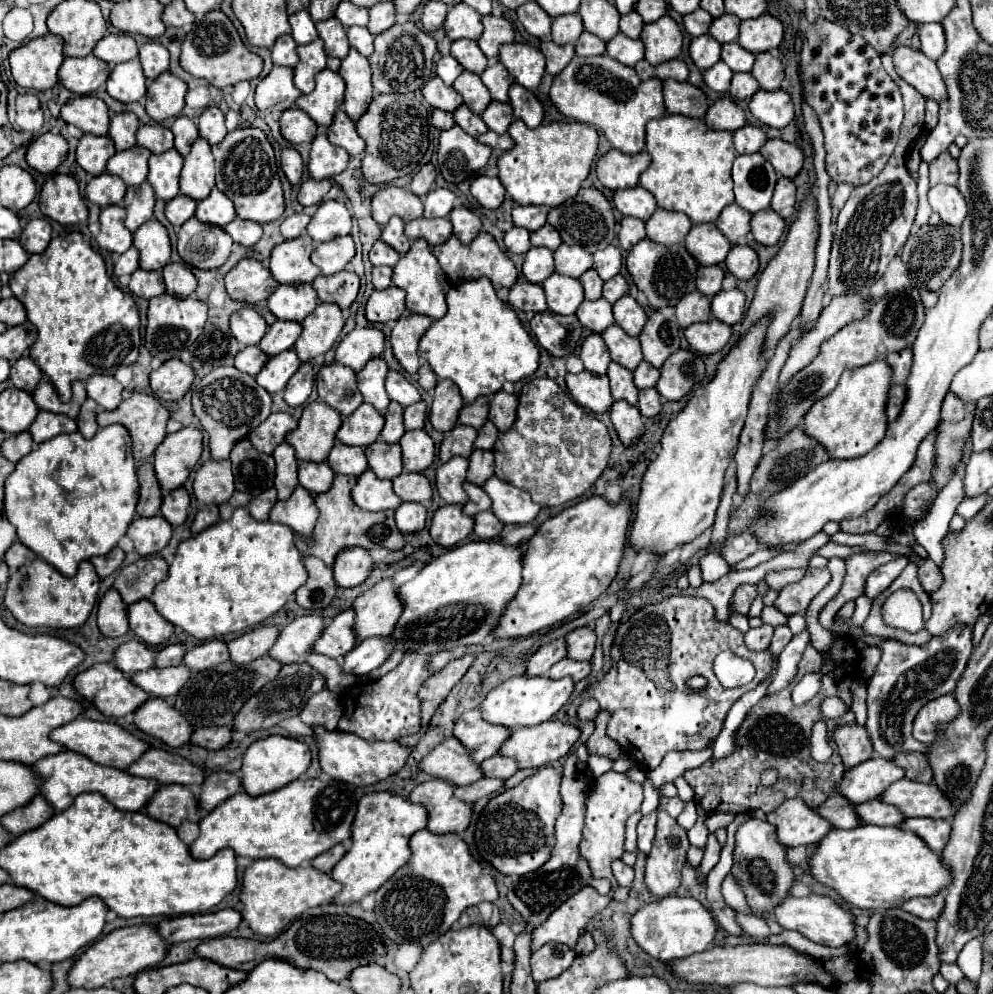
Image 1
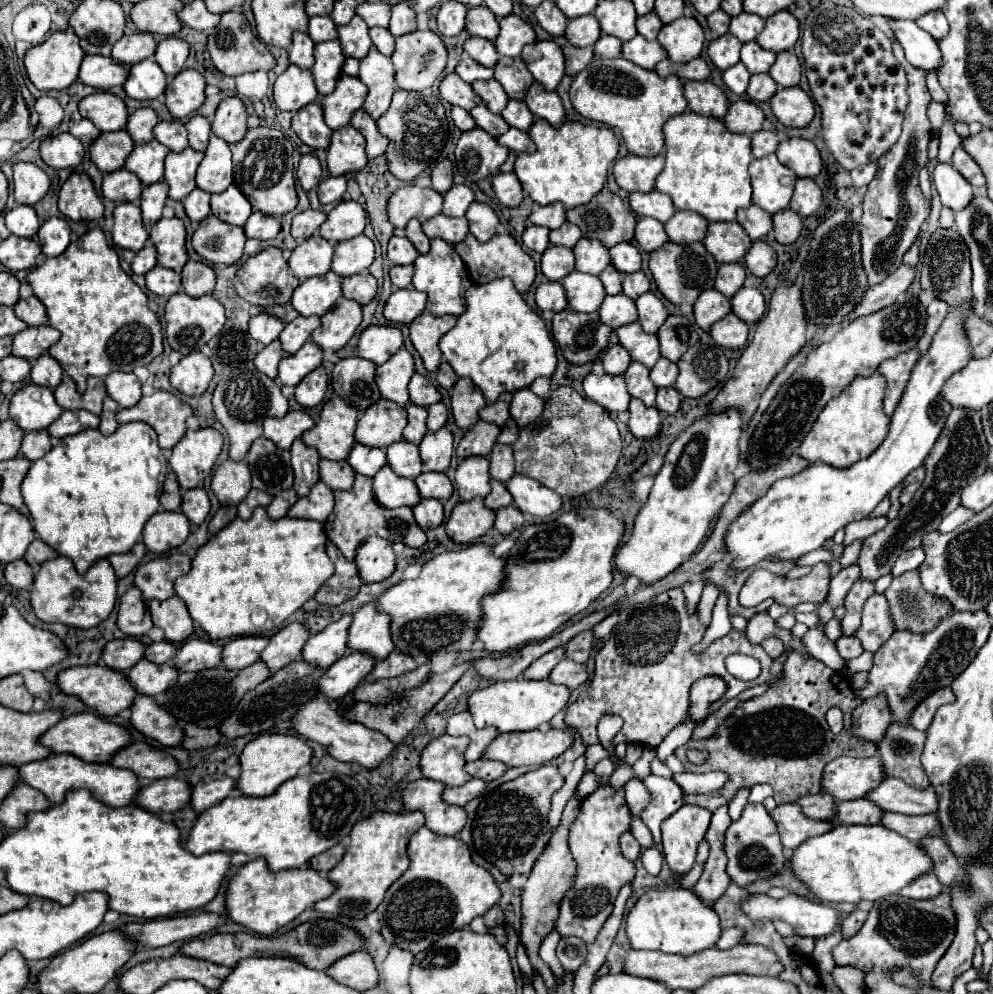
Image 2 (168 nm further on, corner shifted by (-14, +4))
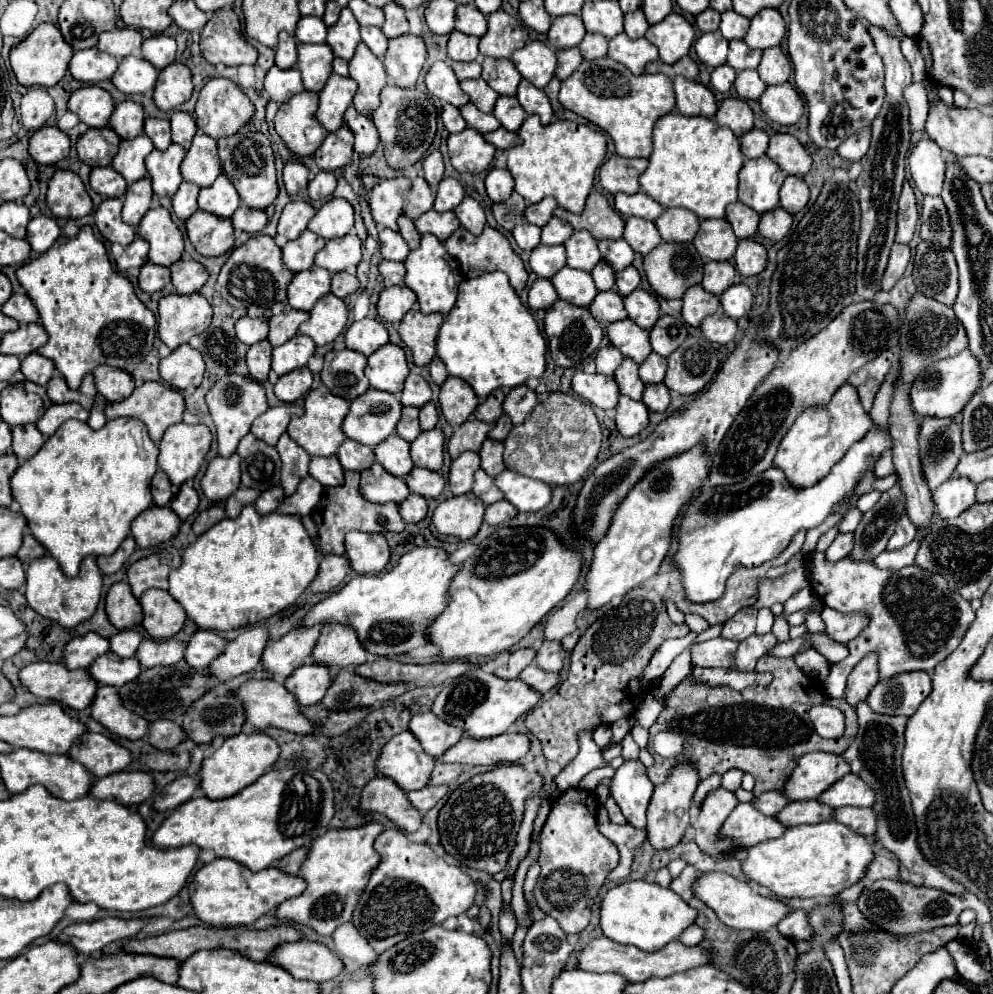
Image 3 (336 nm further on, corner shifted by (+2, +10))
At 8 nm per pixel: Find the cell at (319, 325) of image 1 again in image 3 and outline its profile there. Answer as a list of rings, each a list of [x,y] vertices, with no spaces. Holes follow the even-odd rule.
[[[326,293],[312,307],[310,319],[304,325],[300,325],[300,333],[308,335],[316,345],[328,345],[344,331],[346,321],[348,321],[346,303],[340,297]]]

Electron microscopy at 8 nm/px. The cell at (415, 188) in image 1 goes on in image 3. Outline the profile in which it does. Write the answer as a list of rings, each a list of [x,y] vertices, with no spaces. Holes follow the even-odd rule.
[[[440,151],[430,153],[422,161],[422,173],[424,173],[424,179],[428,181],[428,185],[432,185],[432,189],[436,189],[438,183],[440,183],[440,179],[442,179],[442,175],[444,175],[444,163],[442,163]]]

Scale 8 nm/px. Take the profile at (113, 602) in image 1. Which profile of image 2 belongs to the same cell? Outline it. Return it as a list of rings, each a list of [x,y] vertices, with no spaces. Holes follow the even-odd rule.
[[[130,587],[120,597],[118,627],[128,637],[142,637],[152,629],[152,617],[146,607],[146,601],[142,597],[142,591],[138,587]]]

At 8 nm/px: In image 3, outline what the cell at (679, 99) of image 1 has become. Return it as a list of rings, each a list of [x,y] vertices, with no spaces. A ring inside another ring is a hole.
[[[682,75],[674,77],[674,93],[676,93],[676,109],[682,115],[702,115],[714,117],[718,103],[708,87],[700,81],[690,81]]]

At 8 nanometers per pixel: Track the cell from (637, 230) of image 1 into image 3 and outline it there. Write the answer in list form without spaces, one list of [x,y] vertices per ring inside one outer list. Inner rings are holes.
[[[630,217],[626,219],[626,229],[624,229],[624,239],[630,243],[630,247],[642,255],[650,253],[652,247],[656,247],[662,239],[652,221],[644,221],[640,217]]]

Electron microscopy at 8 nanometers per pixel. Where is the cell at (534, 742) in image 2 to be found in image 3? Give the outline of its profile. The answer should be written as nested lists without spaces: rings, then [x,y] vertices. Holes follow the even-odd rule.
[[[506,731],[500,737],[492,739],[474,739],[464,735],[448,753],[440,759],[446,763],[464,763],[464,765],[500,765],[516,763],[530,751],[530,739],[518,731]]]

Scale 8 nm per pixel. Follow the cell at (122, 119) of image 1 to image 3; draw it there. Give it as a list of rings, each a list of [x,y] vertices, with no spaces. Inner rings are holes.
[[[134,101],[118,103],[110,117],[110,127],[120,135],[120,139],[134,139],[142,135],[142,125],[144,125],[144,111],[142,105]]]

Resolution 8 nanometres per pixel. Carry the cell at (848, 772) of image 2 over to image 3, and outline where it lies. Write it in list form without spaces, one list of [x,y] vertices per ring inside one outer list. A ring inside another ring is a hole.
[[[808,753],[800,757],[800,765],[784,785],[784,795],[790,801],[818,799],[828,787],[840,781],[848,769],[848,761],[836,753]]]

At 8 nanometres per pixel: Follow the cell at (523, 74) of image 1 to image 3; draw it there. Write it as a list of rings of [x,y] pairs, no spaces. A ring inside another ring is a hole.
[[[530,41],[522,49],[514,51],[512,61],[524,79],[542,89],[554,75],[556,53],[542,41]]]

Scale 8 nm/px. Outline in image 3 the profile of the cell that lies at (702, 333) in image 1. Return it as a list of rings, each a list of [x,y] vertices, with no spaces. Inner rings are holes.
[[[718,309],[714,315],[708,315],[700,325],[704,337],[714,343],[728,343],[736,335],[736,321],[730,319],[722,309]]]

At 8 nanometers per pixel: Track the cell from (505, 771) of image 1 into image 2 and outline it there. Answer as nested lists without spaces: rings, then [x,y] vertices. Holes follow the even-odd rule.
[[[478,759],[478,761],[466,763],[466,765],[464,765],[464,771],[468,771],[468,775],[470,775],[470,777],[484,779],[484,781],[492,781],[492,779],[498,779],[498,777],[506,771],[506,765],[504,765],[504,763],[500,763],[500,761],[486,761],[486,759]]]

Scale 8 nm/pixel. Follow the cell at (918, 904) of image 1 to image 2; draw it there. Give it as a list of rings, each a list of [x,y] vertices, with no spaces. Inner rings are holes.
[[[928,873],[922,875],[920,879],[916,879],[916,883],[910,883],[908,887],[904,887],[904,891],[900,891],[900,895],[910,897],[910,899],[932,899],[936,897],[944,887],[940,885],[940,881],[936,879],[936,875]]]

